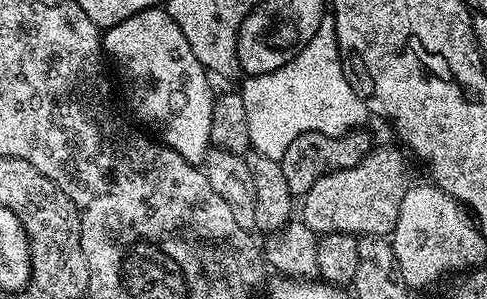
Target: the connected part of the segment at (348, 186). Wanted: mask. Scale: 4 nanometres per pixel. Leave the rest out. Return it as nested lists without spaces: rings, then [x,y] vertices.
[[[372,148],[353,167],[333,171],[301,199],[303,220],[317,235],[324,233],[354,233],[356,235],[387,235],[395,228],[401,199],[407,194],[407,165],[395,149]]]

